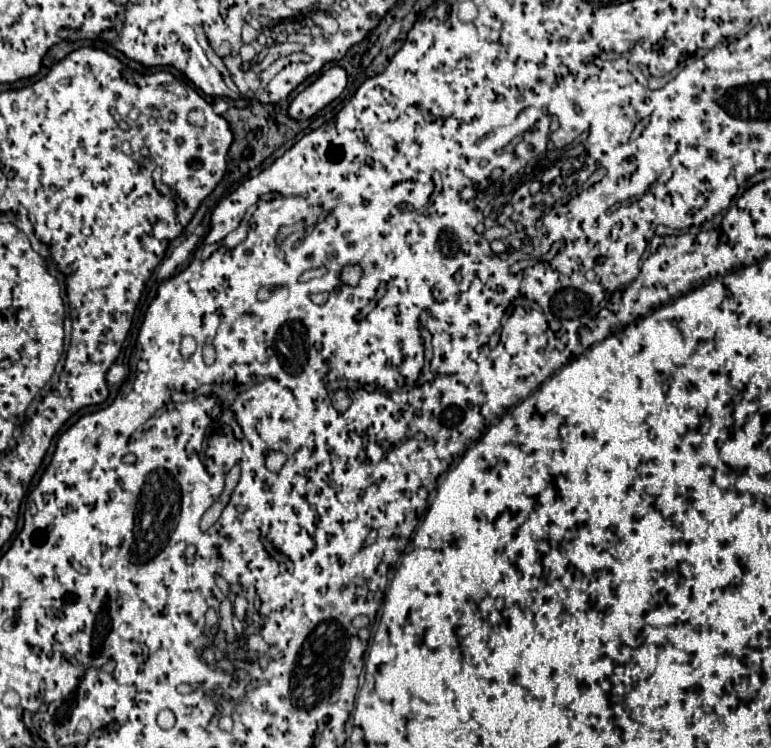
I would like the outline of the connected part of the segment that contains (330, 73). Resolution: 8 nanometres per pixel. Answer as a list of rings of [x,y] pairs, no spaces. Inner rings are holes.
[[[340,66],[326,70],[308,88],[304,88],[288,106],[292,120],[306,120],[336,100],[346,88],[346,72]]]

